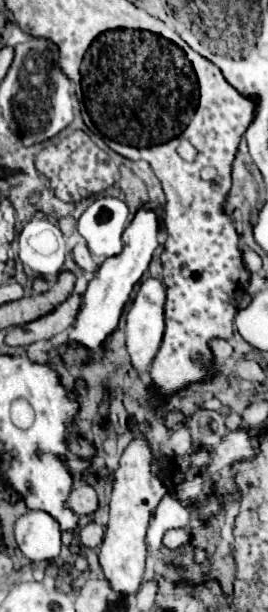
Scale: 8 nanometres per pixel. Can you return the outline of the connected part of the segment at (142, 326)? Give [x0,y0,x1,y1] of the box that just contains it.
[127,278,165,376]

